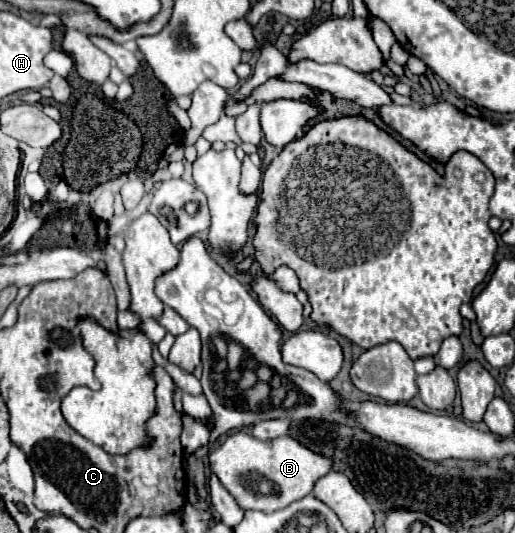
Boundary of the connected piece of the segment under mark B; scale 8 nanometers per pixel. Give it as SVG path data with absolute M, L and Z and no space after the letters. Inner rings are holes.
M235 432L227 436L227 440L209 454L209 468L243 510L275 512L311 494L315 482L333 470L333 458L313 452L311 448L297 442L293 436L281 436L265 442L265 440L257 440L247 432ZM251 472L259 474L263 480L271 484L273 488L271 494L253 492L251 488L247 488L245 480Z

